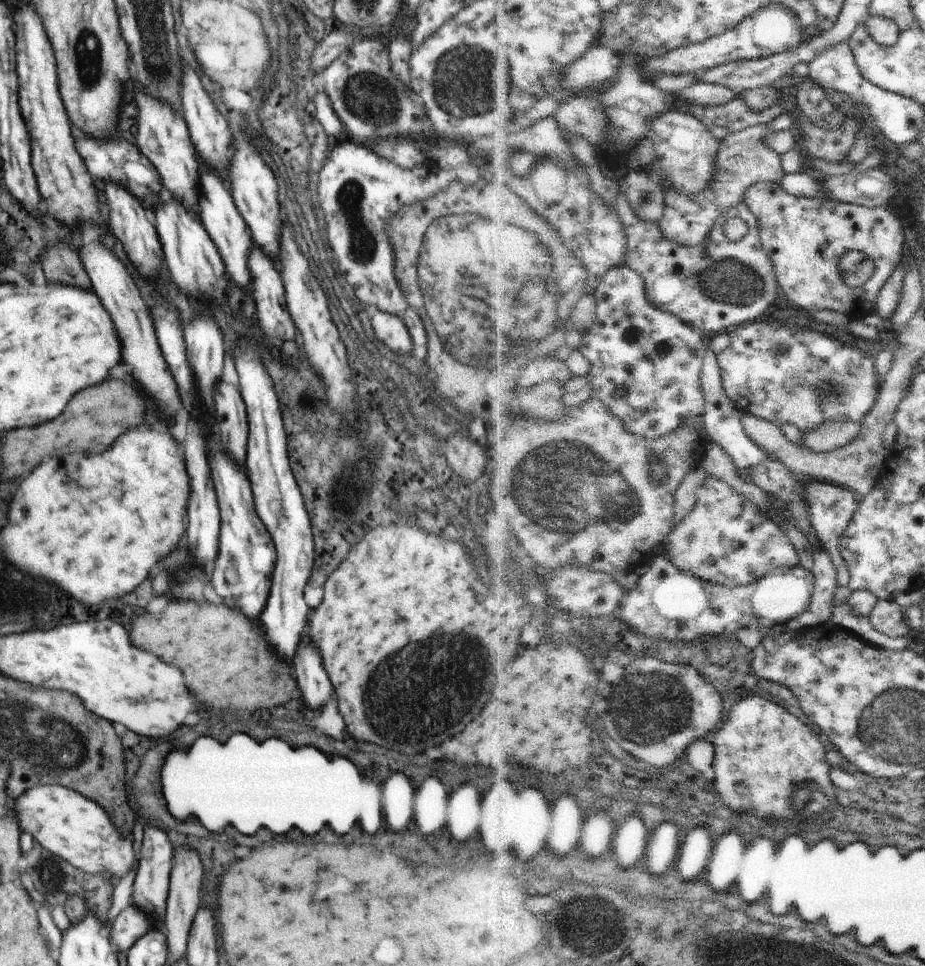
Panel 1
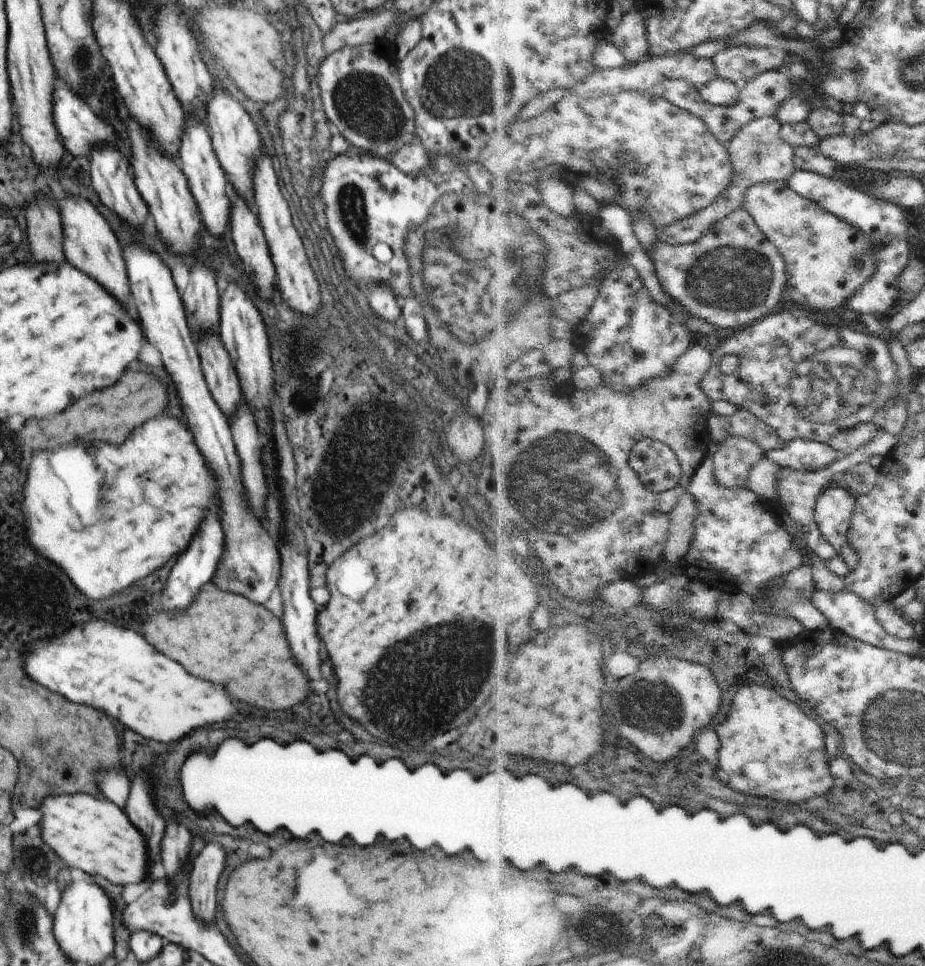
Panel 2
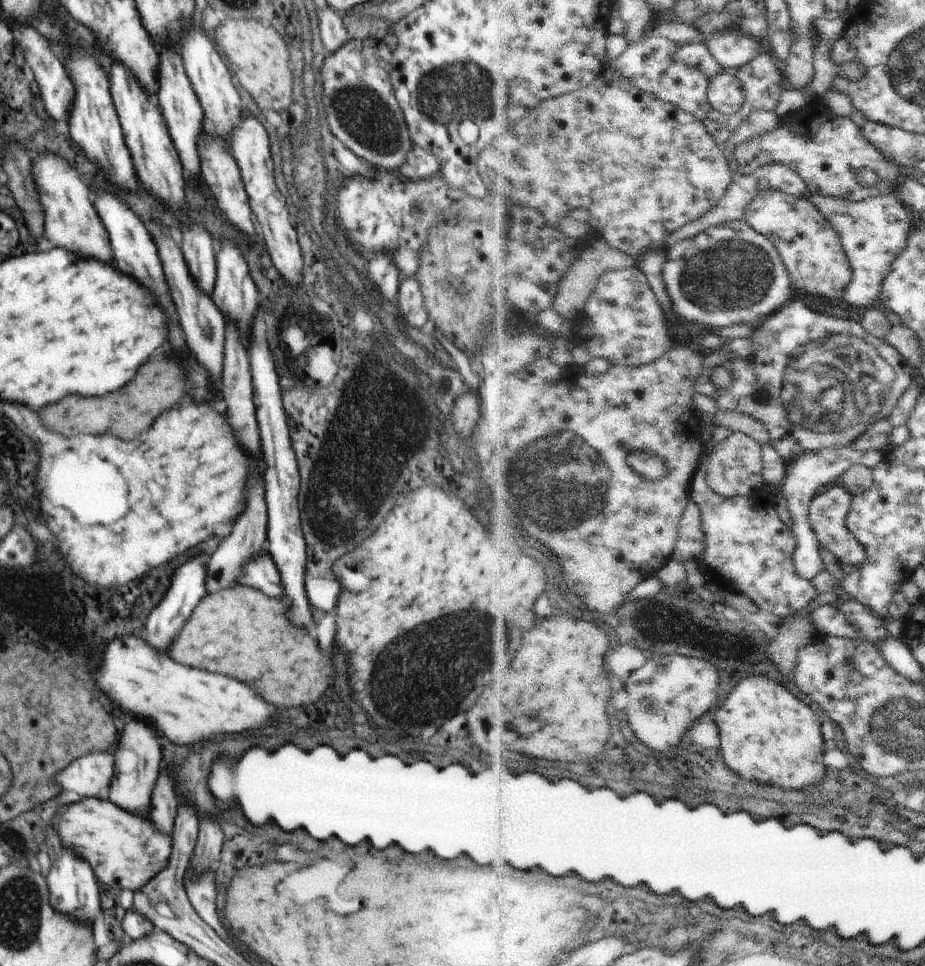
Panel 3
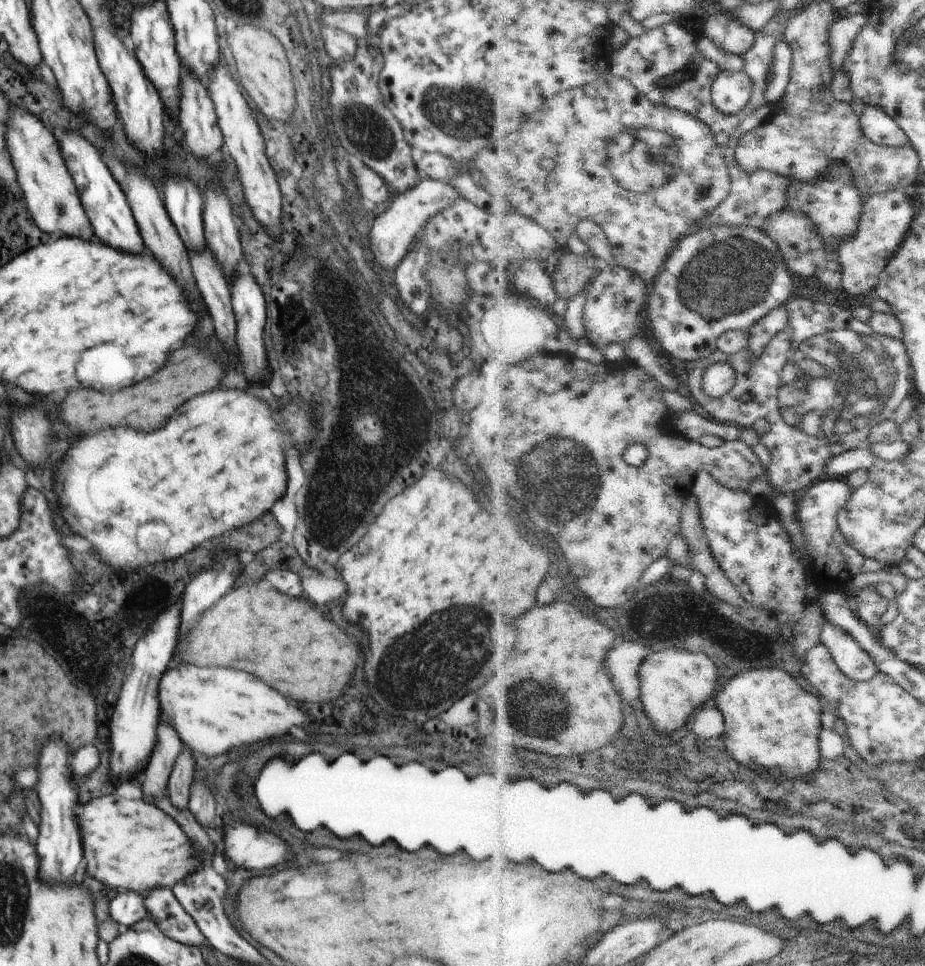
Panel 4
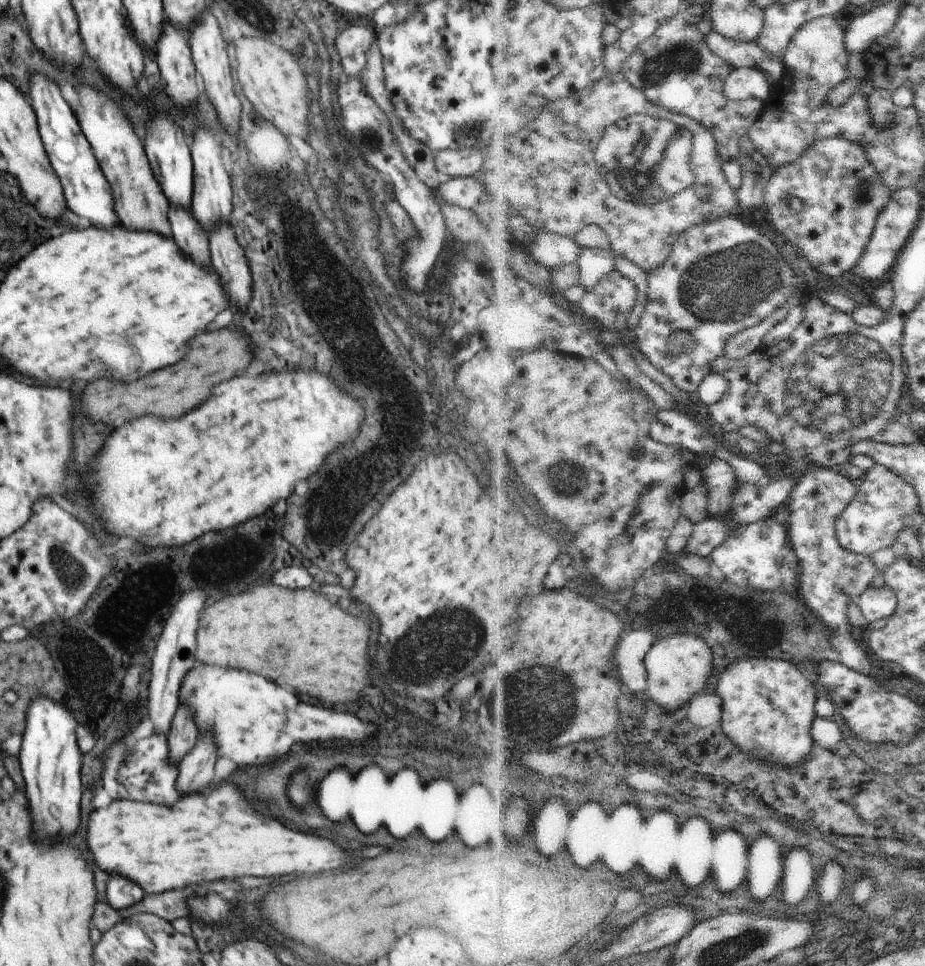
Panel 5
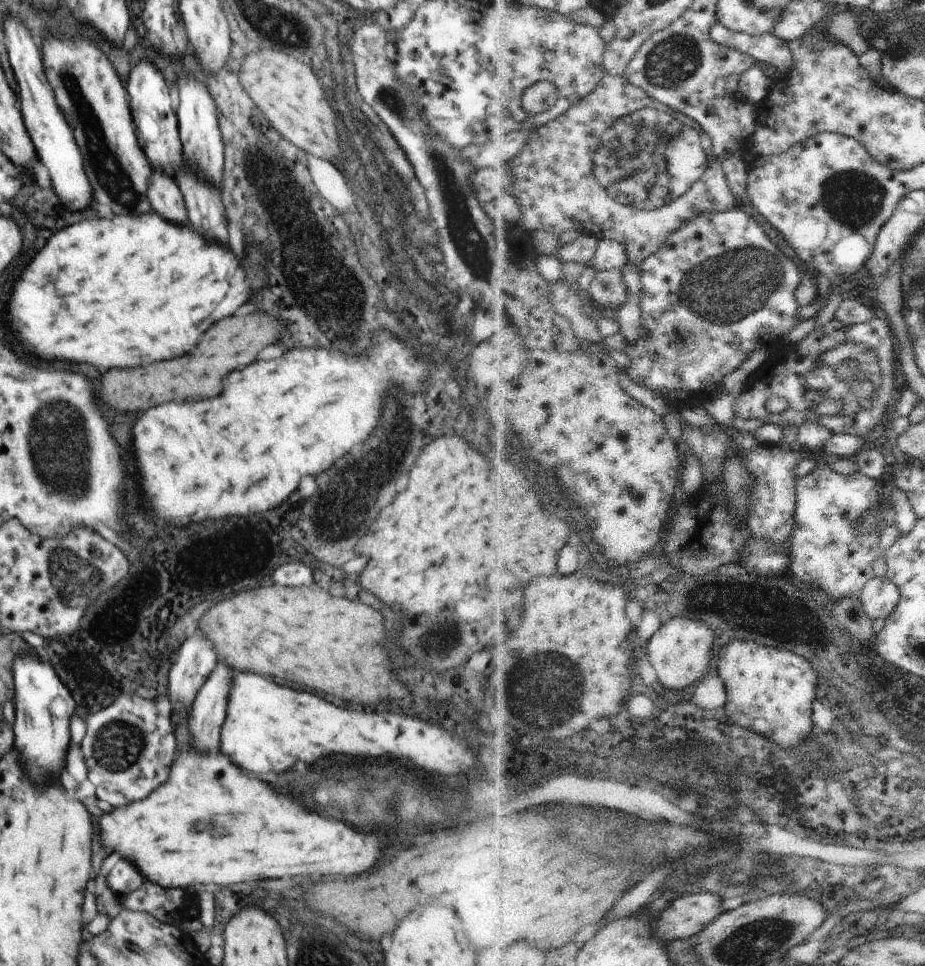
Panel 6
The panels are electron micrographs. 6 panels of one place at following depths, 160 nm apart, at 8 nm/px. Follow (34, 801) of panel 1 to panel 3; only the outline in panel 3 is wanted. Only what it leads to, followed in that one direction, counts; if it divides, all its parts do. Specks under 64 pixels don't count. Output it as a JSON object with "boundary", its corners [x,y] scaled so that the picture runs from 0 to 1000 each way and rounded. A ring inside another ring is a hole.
{"boundary":[[[89,825],[88,829],[63,839],[58,860],[69,878],[79,881],[99,898],[108,913],[146,923],[179,899],[187,877],[184,864],[173,863],[165,851],[156,847],[123,834],[117,827]]]}

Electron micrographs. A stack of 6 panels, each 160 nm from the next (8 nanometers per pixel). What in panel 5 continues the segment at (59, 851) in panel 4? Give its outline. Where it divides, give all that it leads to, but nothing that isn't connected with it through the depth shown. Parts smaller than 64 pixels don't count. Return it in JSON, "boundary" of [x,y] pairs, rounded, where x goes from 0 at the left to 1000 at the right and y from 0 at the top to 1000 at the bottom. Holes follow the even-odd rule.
{"boundary":[[[38,722],[27,739],[27,756],[24,760],[24,774],[21,790],[27,810],[27,823],[31,830],[34,849],[41,870],[58,870],[54,865],[76,867],[86,855],[86,826],[89,810],[86,796],[90,781],[83,771],[81,761],[84,751],[74,733],[50,722]]]}

